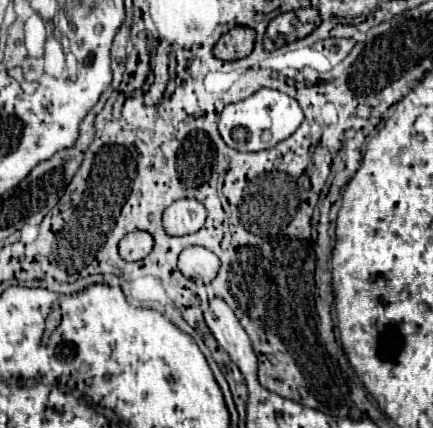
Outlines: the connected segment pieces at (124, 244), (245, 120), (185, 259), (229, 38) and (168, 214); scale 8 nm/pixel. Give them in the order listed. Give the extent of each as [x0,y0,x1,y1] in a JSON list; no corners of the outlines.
[[119,232,153,262],[219,88,303,152],[179,246,219,282],[213,26,255,62],[163,200,207,236]]

